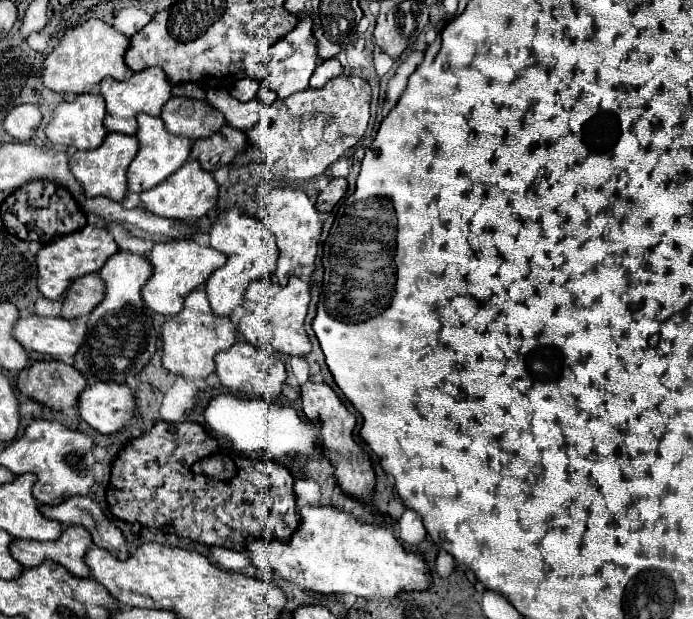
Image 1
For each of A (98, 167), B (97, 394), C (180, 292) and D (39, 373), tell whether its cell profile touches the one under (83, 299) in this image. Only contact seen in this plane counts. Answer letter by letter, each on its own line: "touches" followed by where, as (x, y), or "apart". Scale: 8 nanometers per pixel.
A: apart
B: apart
C: apart
D: apart

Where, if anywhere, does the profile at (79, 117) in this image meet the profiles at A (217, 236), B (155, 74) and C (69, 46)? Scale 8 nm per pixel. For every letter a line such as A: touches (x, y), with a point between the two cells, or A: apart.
A: apart
B: touches (105, 112)
C: touches (86, 92)

